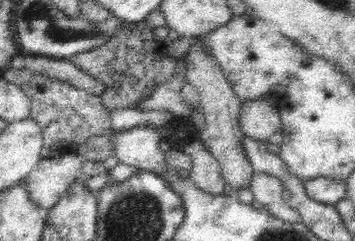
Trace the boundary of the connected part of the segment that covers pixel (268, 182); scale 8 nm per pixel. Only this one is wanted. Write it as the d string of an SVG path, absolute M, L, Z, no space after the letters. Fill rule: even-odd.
M259 172L254 174L250 190L254 200L263 204L263 208L271 215L285 222L299 222L299 212L291 210L291 206L281 197L283 186L279 179Z

